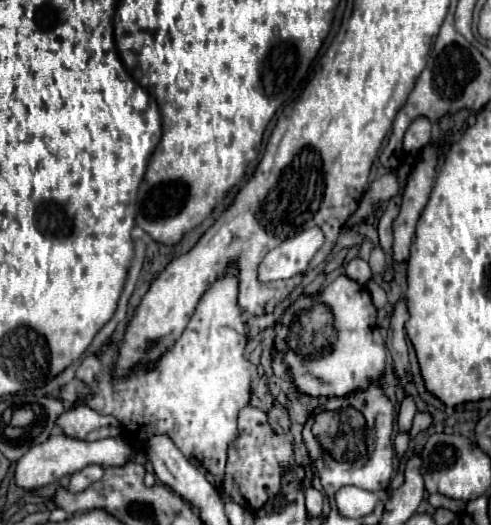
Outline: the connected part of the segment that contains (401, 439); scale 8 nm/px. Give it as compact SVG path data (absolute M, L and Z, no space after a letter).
M409 431L400 432L394 438L394 449L396 455L399 457L404 457L405 453L409 448L409 442L410 442L409 434L410 434Z

